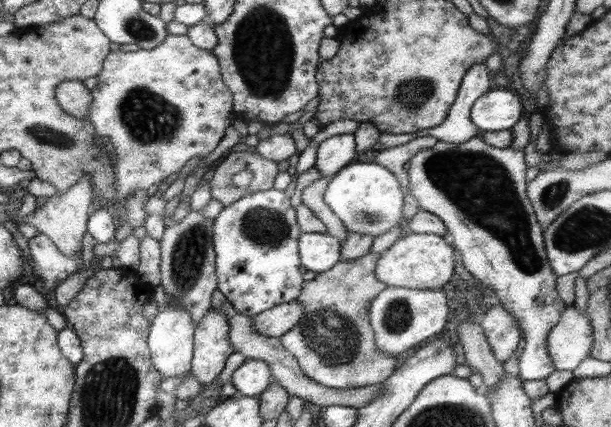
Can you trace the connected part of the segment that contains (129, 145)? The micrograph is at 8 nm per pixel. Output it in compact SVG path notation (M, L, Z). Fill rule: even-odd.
M168 34L164 42L160 46L152 49L139 49L136 51L112 51L108 54L108 57L104 60L103 70L96 76L96 88L91 90L93 101L89 108L89 121L94 126L94 131L96 131L96 138L101 139L107 137L110 141L109 148L116 152L118 159L113 161L113 171L115 174L115 202L119 206L119 216L117 217L117 229L115 232L115 240L122 241L126 240L130 235L132 235L133 226L129 225L125 221L125 202L129 197L129 194L134 193L135 190L148 190L150 186L154 184L163 183L168 176L180 172L188 160L192 160L194 156L198 158L204 158L214 152L218 148L218 144L226 134L226 129L230 126L230 114L233 114L233 94L232 91L224 84L222 81L222 76L220 72L219 62L216 56L212 54L212 51L196 48L194 44L190 41L188 36L173 36Z

